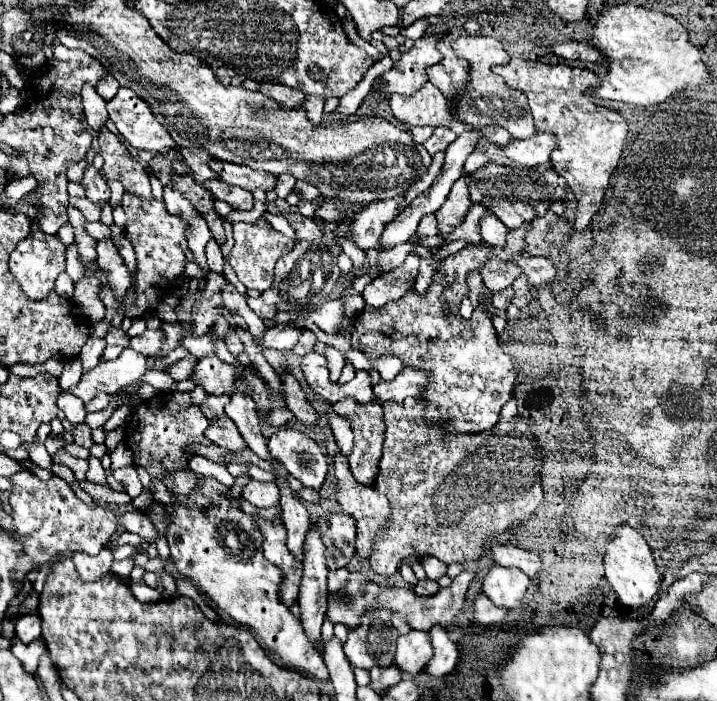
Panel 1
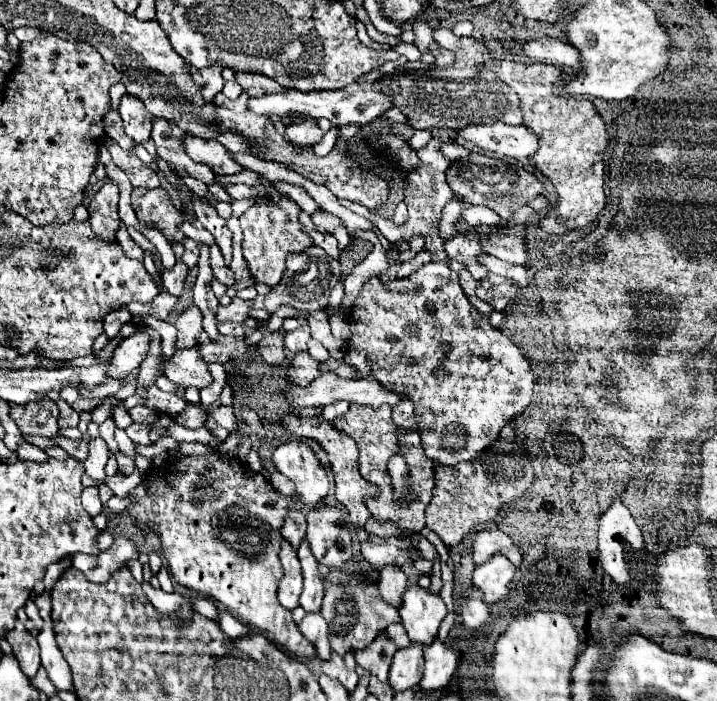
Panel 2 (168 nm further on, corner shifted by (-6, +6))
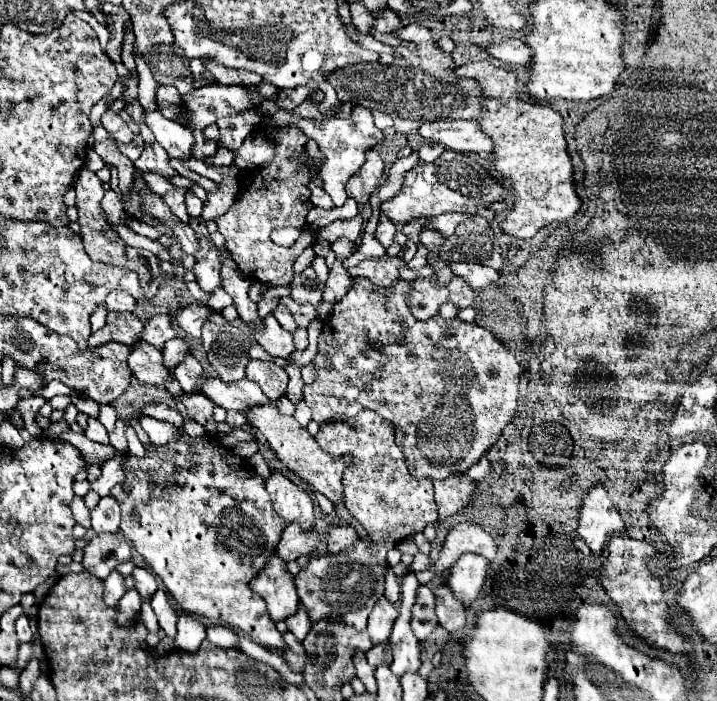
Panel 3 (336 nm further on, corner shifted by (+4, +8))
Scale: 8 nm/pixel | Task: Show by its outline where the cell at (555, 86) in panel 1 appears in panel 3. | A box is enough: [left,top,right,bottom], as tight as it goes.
[456,61,582,239]

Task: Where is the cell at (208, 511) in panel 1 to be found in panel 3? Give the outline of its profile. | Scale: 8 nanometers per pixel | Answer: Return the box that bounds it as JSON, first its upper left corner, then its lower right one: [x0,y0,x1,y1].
[112,435,286,653]

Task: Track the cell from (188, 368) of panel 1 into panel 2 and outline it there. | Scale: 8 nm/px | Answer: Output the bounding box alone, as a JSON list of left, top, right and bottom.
[136,355,166,393]

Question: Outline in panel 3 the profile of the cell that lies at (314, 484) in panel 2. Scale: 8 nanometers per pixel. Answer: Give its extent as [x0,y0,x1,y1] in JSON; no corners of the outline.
[266,471,314,527]

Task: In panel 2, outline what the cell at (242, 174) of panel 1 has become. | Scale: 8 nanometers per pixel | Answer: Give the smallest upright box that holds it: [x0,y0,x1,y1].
[182,133,242,175]

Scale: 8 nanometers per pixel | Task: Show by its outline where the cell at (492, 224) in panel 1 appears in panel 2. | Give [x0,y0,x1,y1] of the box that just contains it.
[458,205,500,231]

